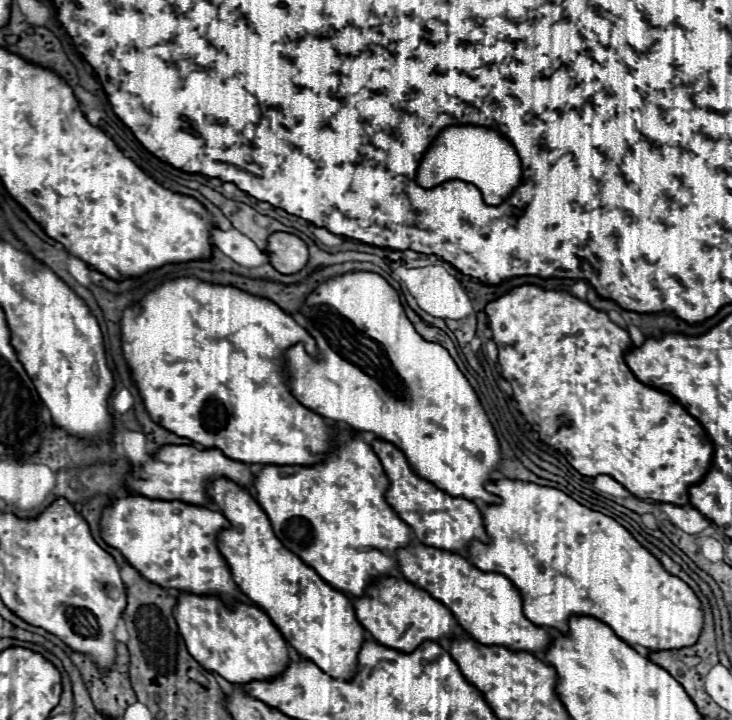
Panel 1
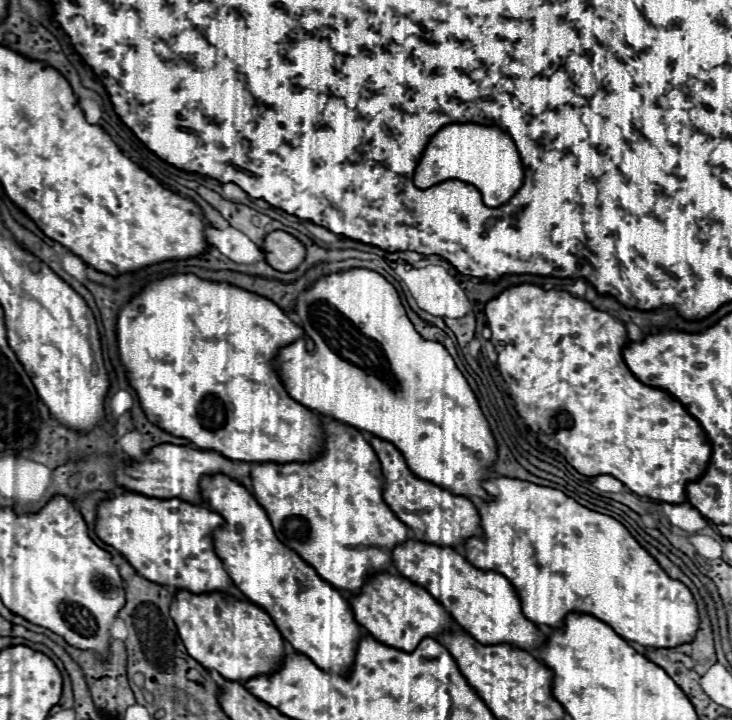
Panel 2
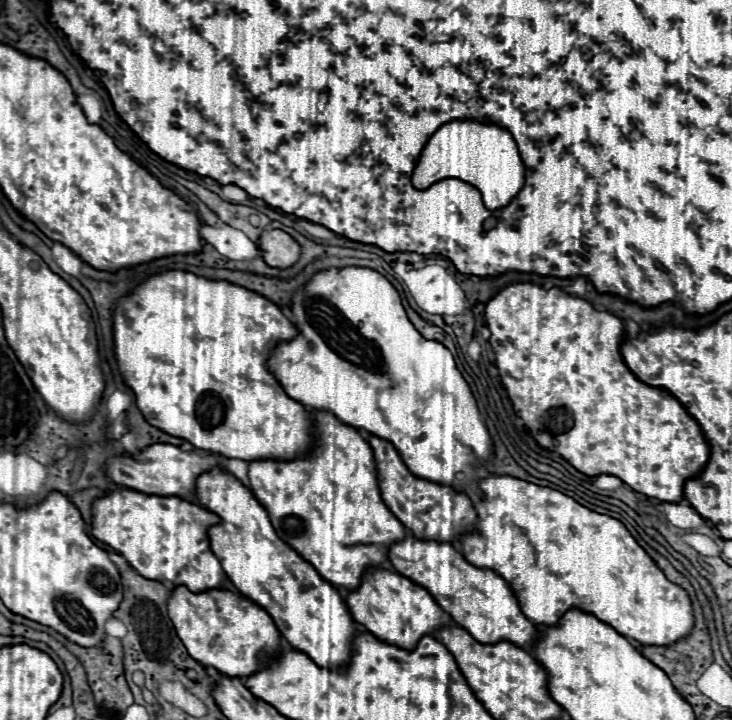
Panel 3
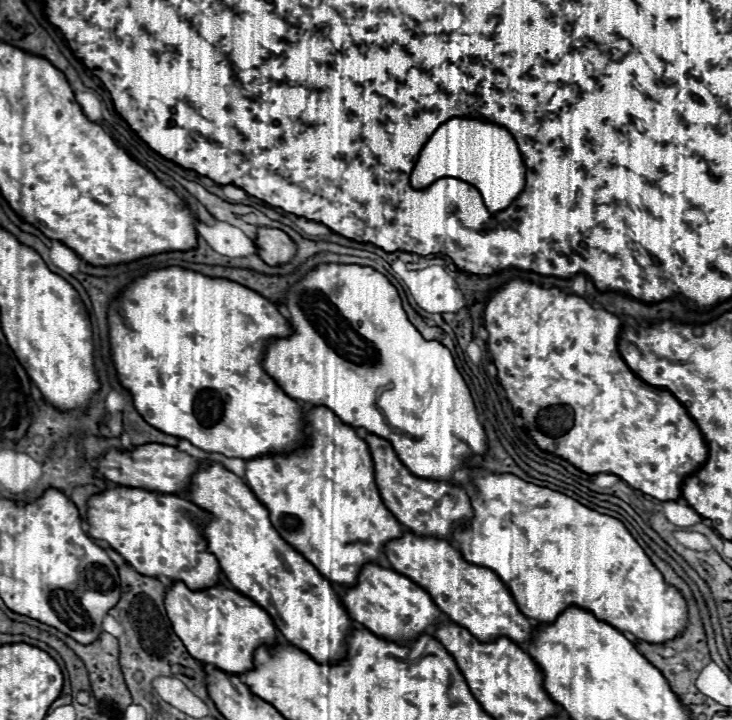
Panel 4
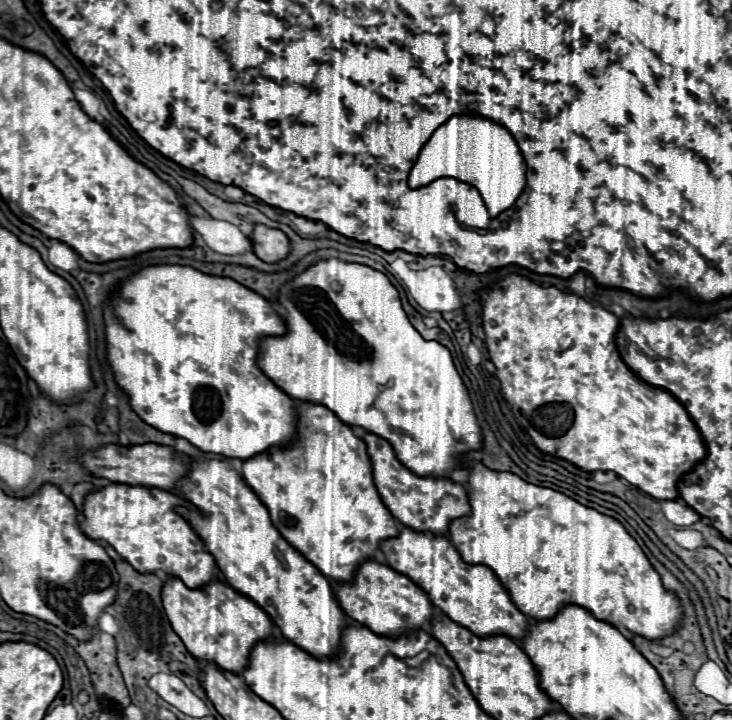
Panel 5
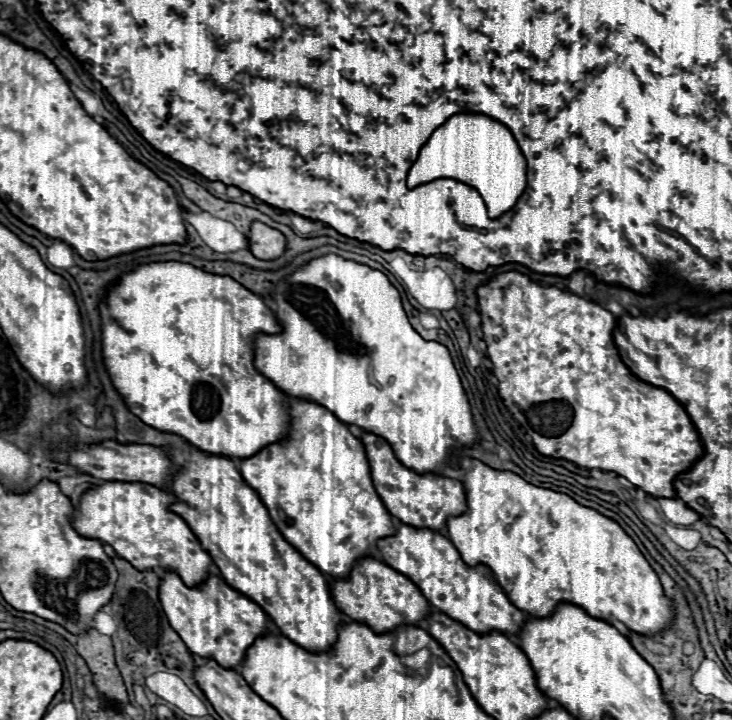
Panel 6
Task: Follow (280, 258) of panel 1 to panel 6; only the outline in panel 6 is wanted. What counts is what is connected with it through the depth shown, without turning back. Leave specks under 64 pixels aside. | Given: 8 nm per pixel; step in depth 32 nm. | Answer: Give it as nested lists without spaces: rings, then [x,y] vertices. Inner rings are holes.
[[[252,222],[248,242],[250,242],[252,254],[260,260],[276,260],[286,250],[284,234],[276,228],[268,228],[262,222]]]

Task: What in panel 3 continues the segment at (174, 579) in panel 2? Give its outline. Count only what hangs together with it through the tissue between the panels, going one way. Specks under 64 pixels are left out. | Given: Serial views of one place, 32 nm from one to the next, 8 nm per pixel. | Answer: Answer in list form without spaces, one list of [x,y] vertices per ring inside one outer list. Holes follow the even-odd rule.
[[[136,490],[110,492],[92,508],[92,534],[118,550],[128,564],[148,580],[186,586],[190,592],[230,588],[220,560],[210,550],[208,530],[220,518],[206,508],[176,496],[148,496]]]

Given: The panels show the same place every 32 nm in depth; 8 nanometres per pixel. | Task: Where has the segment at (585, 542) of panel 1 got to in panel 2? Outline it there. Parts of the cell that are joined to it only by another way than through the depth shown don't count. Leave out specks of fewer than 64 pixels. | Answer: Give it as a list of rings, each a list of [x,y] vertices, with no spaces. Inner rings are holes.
[[[490,478],[482,484],[482,488],[494,498],[492,502],[484,502],[482,506],[478,506],[478,512],[480,512],[480,518],[482,518],[482,530],[484,530],[484,538],[468,538],[466,544],[464,544],[464,554],[466,554],[466,560],[470,564],[474,564],[476,568],[480,570],[494,570],[502,576],[506,576],[512,586],[516,588],[520,600],[522,600],[522,612],[528,620],[532,620],[534,624],[542,626],[550,626],[550,628],[562,628],[564,626],[564,618],[570,614],[570,612],[580,612],[580,614],[590,614],[598,620],[602,620],[604,624],[612,626],[616,630],[618,636],[622,636],[624,640],[628,642],[638,642],[646,648],[674,648],[678,644],[688,644],[690,640],[694,640],[694,632],[698,632],[700,628],[700,614],[698,614],[698,604],[692,596],[692,592],[680,582],[680,580],[674,580],[670,578],[662,568],[660,564],[632,538],[632,534],[614,518],[610,516],[604,516],[604,514],[598,514],[594,510],[588,510],[584,508],[582,504],[578,504],[576,500],[572,500],[570,496],[566,496],[564,492],[560,490],[554,490],[554,488],[546,488],[546,486],[538,486],[538,484],[532,484],[532,482],[524,482],[524,480],[514,480],[514,478]]]

